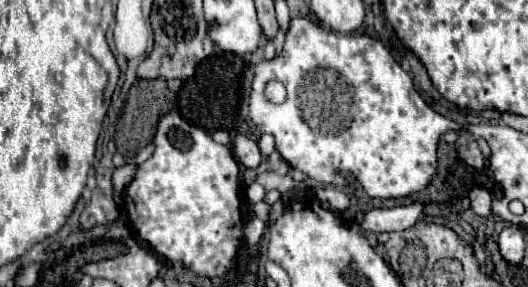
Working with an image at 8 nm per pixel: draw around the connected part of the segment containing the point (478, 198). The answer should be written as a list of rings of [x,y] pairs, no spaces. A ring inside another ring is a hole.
[[[472,189],[470,191],[470,201],[472,201],[472,211],[480,217],[488,217],[492,213],[490,205],[492,205],[492,199],[490,199],[490,193],[486,189]]]

